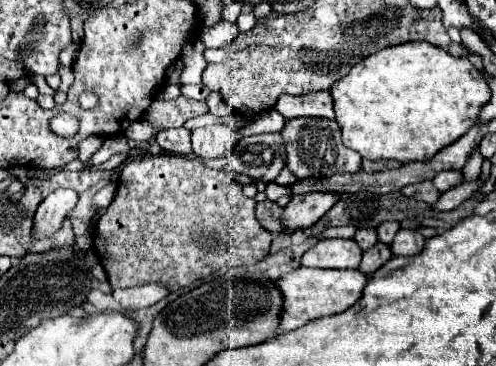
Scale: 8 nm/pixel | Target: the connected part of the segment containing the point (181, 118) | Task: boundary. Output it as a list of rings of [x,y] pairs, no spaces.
[[[179,95],[177,99],[171,99],[171,101],[155,99],[149,105],[145,119],[159,129],[171,129],[171,127],[181,127],[187,119],[203,115],[205,111],[207,107],[201,105],[201,101]]]

